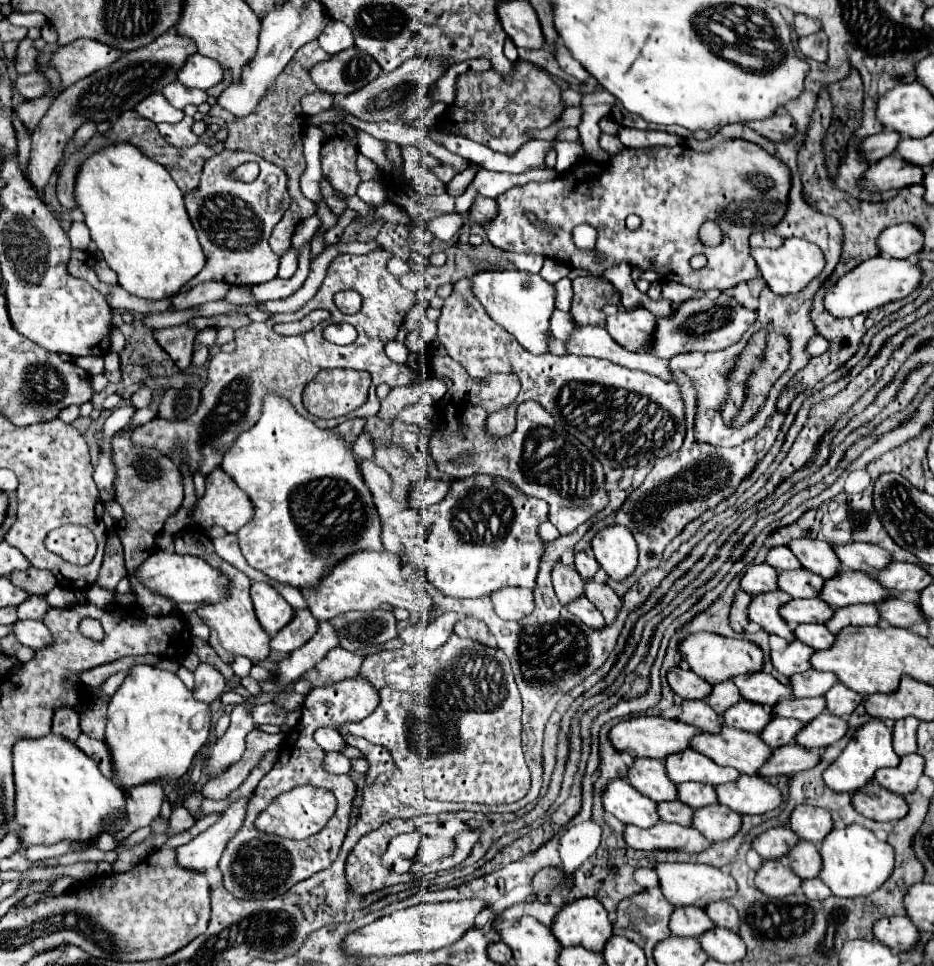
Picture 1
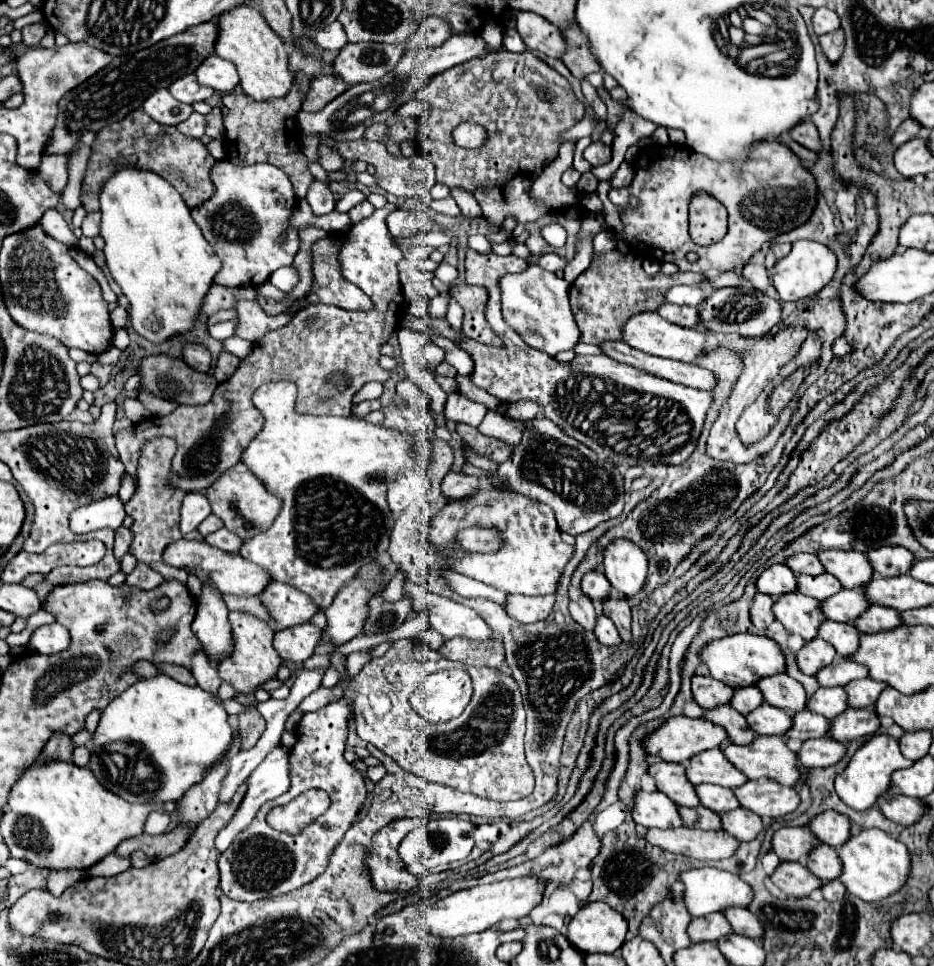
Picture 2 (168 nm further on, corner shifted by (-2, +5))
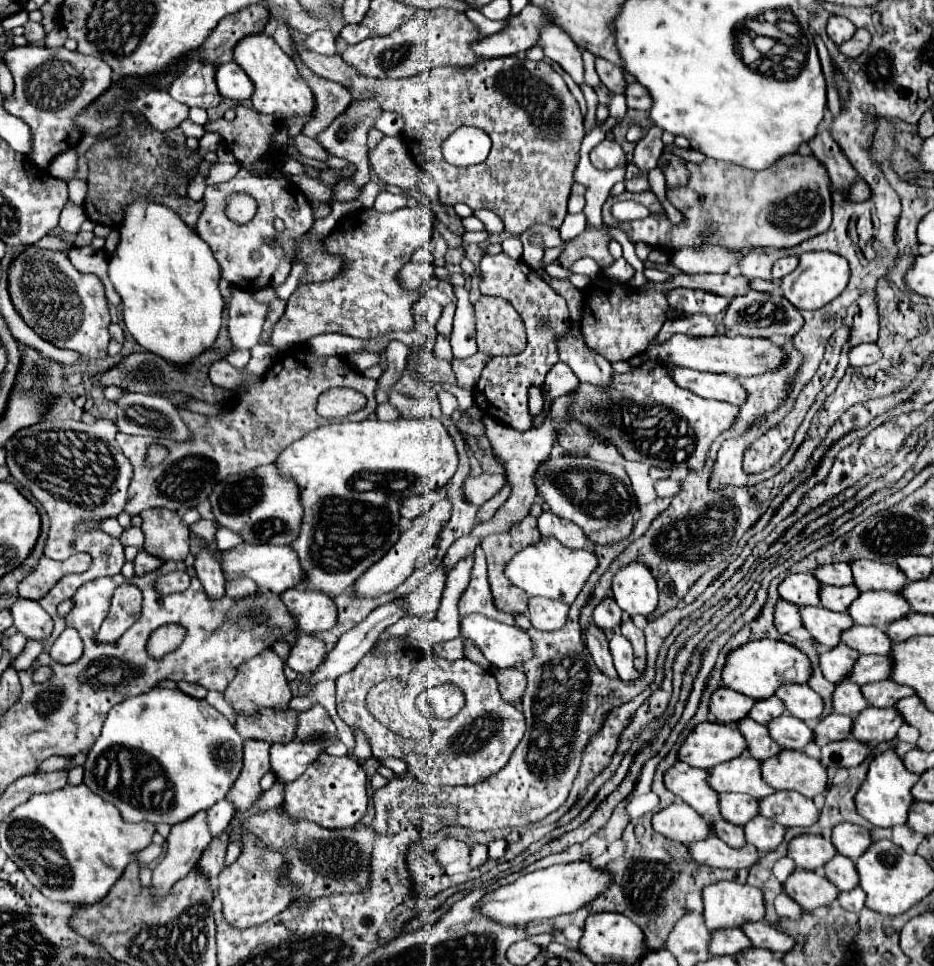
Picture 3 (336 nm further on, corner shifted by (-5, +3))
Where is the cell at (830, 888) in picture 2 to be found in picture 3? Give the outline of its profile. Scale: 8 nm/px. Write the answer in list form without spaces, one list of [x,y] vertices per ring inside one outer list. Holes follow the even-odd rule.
[[[856,887],[852,891],[842,891],[838,895],[838,903],[848,911],[860,911],[860,907],[864,907],[864,901],[866,901],[866,895],[860,887]]]

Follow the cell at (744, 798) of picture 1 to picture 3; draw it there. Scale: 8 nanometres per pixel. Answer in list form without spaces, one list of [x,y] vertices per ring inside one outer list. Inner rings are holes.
[[[776,791],[760,801],[760,815],[784,825],[784,827],[810,827],[818,819],[818,807],[812,799],[796,791]]]

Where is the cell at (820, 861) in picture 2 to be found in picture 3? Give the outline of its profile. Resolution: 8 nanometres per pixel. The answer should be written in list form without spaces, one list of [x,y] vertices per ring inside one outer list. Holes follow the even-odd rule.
[[[834,855],[824,865],[824,875],[828,881],[832,881],[840,891],[850,891],[858,887],[858,873],[854,867],[854,861],[844,855]]]

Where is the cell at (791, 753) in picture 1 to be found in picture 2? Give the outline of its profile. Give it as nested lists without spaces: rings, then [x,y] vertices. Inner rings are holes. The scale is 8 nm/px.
[[[821,737],[821,739],[809,739],[803,743],[799,755],[799,763],[807,769],[813,767],[831,767],[837,761],[841,761],[847,753],[847,747],[833,737]]]

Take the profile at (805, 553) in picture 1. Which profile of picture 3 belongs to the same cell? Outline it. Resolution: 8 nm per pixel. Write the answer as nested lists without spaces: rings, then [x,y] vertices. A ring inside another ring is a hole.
[[[856,559],[856,563],[850,563],[850,567],[854,585],[860,591],[900,591],[908,583],[908,579],[896,565],[878,563],[870,559]]]

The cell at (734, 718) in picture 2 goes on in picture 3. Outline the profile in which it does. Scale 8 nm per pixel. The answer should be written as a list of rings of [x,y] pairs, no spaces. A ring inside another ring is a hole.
[[[744,717],[738,721],[738,729],[744,735],[754,759],[762,761],[762,759],[768,759],[768,757],[774,757],[776,753],[780,753],[780,747],[770,739],[768,729],[764,725],[752,721],[750,717]]]

